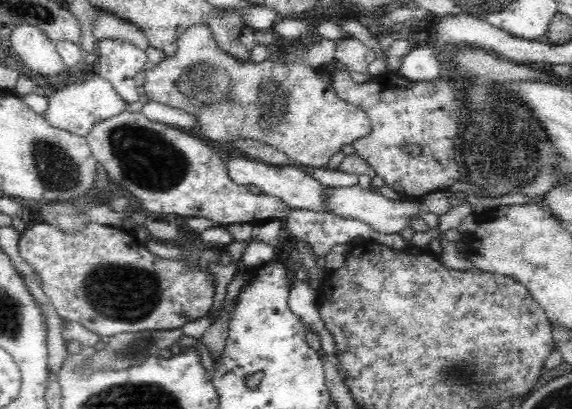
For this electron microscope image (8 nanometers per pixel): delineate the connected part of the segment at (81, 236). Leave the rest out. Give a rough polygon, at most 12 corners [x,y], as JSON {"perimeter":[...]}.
{"perimeter":[[37,224],[19,253],[100,337],[208,316],[210,271],[124,229]]}

